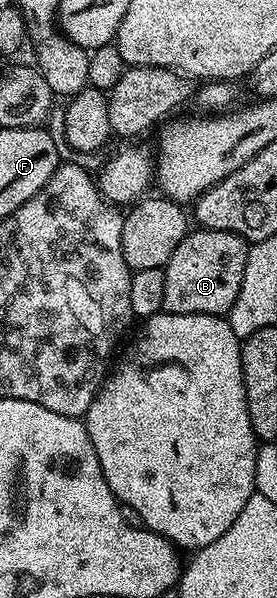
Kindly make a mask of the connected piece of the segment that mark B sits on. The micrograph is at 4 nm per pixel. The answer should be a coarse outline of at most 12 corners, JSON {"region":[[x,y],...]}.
{"region":[[196,227],[173,250],[163,311],[226,317],[249,244]]}

